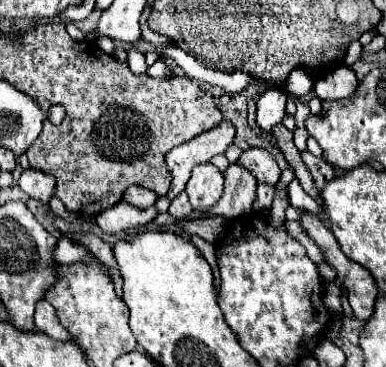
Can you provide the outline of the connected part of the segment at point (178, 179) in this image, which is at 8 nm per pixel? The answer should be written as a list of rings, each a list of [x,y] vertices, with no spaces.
[[[221,121],[217,127],[201,133],[189,143],[173,147],[165,155],[165,163],[171,173],[171,187],[167,197],[173,201],[179,193],[183,193],[185,183],[191,175],[191,167],[199,163],[209,163],[215,155],[225,153],[227,147],[233,143],[233,135],[235,135],[235,127],[227,121]]]

